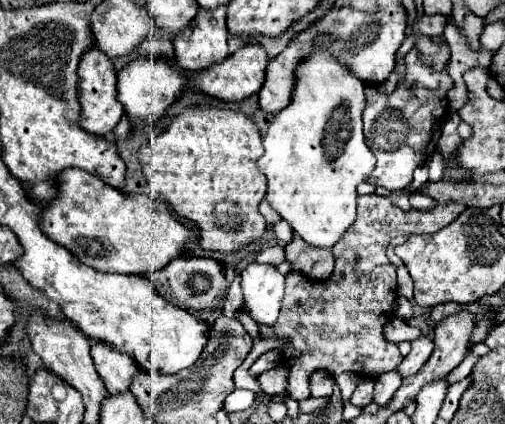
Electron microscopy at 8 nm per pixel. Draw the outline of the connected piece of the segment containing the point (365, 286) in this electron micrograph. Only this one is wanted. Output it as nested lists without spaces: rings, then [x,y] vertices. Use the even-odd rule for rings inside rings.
[[[360,195],[358,197],[358,217],[342,235],[340,243],[332,247],[334,253],[334,273],[328,281],[314,283],[310,279],[302,279],[300,273],[286,275],[286,289],[282,299],[282,309],[276,327],[260,327],[260,335],[264,339],[274,337],[288,337],[288,345],[282,349],[282,361],[288,367],[289,377],[287,391],[292,397],[302,400],[311,396],[309,378],[314,371],[326,371],[332,377],[340,373],[356,373],[360,377],[380,377],[386,371],[392,371],[404,359],[398,347],[384,339],[382,327],[392,315],[392,305],[396,299],[396,269],[386,259],[386,247],[392,237],[398,235],[422,235],[422,233],[436,233],[442,227],[450,225],[466,207],[460,203],[438,203],[432,211],[400,211],[388,197],[382,195]]]

